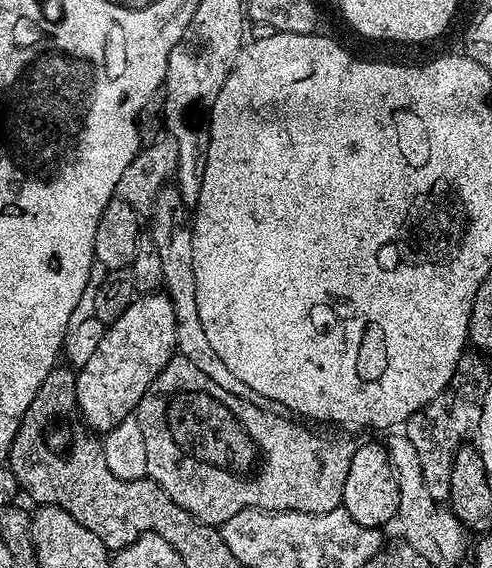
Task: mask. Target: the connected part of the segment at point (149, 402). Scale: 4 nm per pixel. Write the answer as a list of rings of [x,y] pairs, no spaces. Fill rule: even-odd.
[[[179,355],[171,357],[166,367],[158,371],[154,383],[146,387],[146,395],[142,395],[134,414],[146,442],[146,471],[150,480],[162,486],[166,495],[191,517],[213,527],[221,526],[243,509],[261,509],[268,513],[324,513],[340,507],[353,446],[319,437],[307,429],[307,424],[255,403],[260,404],[246,397],[230,395],[230,391],[218,387],[218,383],[198,371],[190,359]]]

